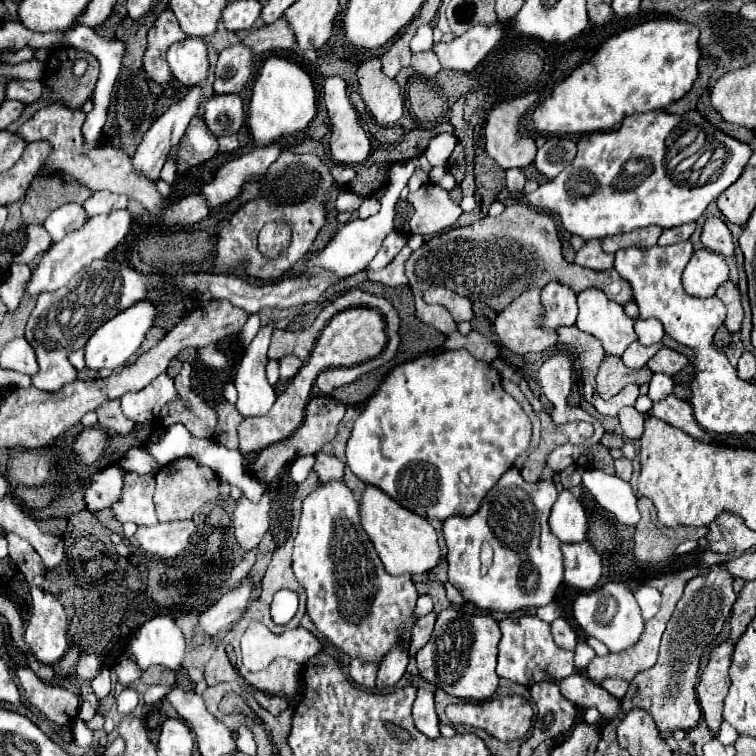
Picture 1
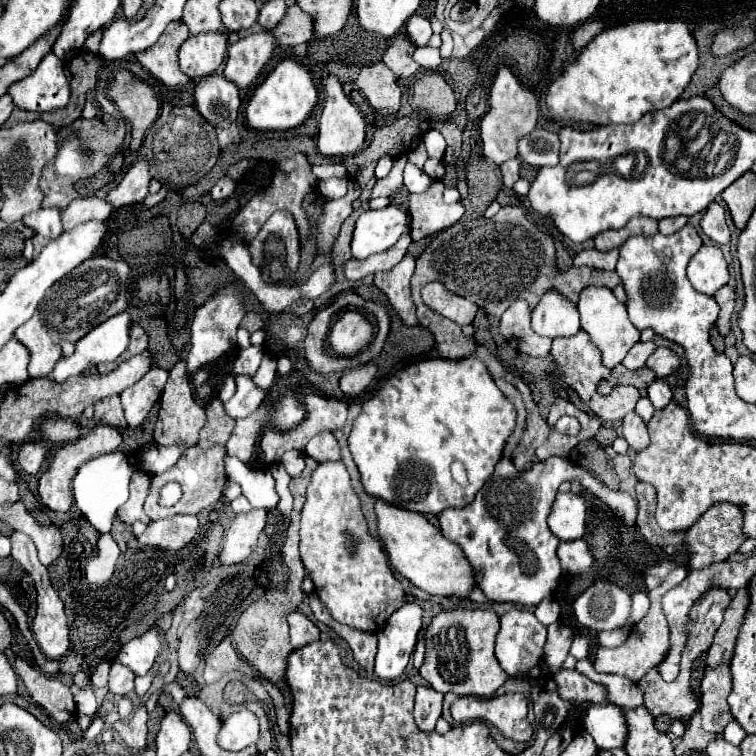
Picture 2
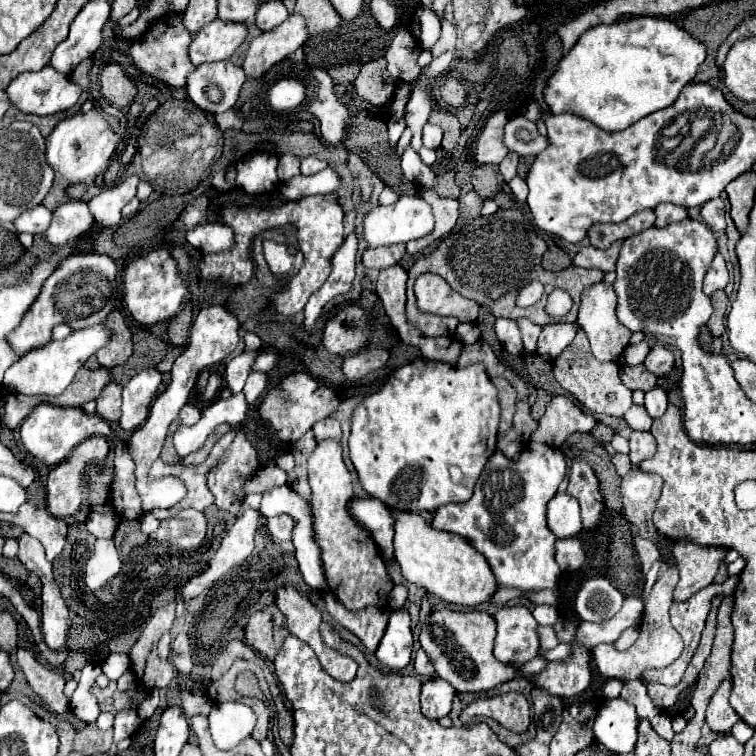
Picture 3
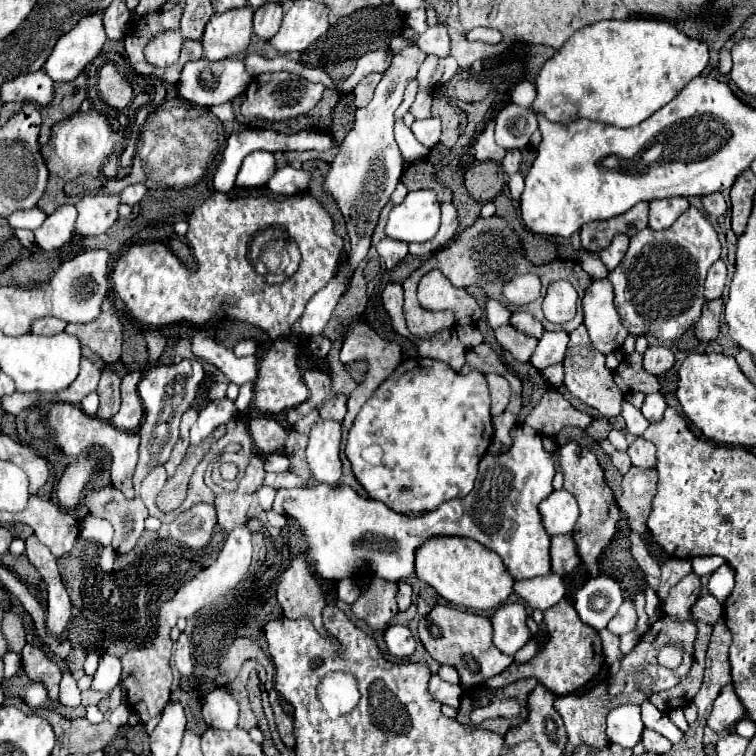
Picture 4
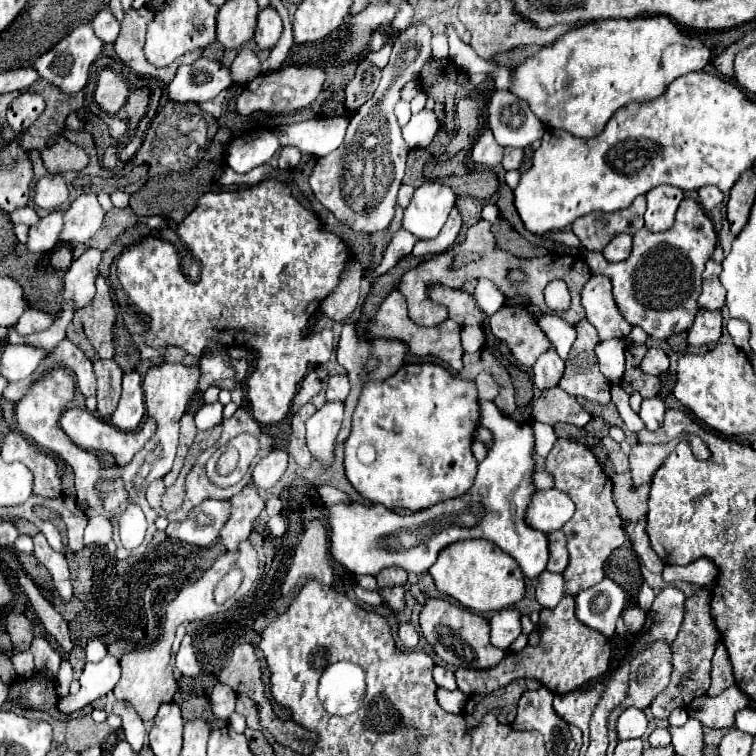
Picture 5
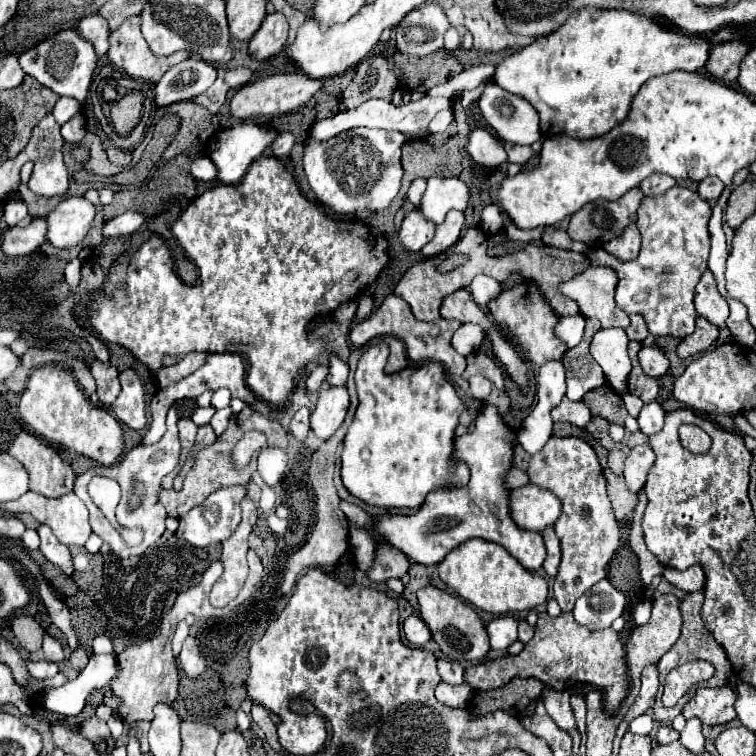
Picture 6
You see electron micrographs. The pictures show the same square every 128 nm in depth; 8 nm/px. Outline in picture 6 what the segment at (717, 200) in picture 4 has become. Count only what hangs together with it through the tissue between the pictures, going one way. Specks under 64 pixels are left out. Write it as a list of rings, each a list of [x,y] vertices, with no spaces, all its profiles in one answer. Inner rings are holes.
[[[708,176],[698,184],[698,194],[704,200],[718,200],[722,190],[724,190],[724,184],[716,176]]]

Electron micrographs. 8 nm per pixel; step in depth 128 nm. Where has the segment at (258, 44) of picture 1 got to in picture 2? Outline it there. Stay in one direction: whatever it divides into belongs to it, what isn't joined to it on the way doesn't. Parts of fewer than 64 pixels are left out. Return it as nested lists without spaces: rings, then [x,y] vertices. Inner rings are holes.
[[[294,4],[286,10],[286,16],[272,32],[276,32],[276,38],[282,44],[282,48],[304,44],[314,36],[314,18],[308,12],[304,12],[298,4]]]

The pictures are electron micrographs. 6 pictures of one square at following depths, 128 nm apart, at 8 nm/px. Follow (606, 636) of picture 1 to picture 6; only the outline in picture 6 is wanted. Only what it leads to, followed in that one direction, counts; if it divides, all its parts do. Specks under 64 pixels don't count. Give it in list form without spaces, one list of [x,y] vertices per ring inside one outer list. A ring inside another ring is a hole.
[[[600,580],[578,598],[574,606],[574,618],[588,630],[604,630],[610,628],[618,616],[622,616],[624,608],[626,596],[608,580]]]

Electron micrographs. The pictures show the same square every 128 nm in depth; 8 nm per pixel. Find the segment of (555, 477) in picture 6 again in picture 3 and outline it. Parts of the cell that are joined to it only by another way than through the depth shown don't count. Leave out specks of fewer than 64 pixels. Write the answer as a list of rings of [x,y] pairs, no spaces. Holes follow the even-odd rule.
[[[574,458],[568,472],[568,494],[572,494],[582,508],[582,526],[584,530],[594,530],[602,524],[604,518],[604,498],[600,494],[600,482],[582,458]]]

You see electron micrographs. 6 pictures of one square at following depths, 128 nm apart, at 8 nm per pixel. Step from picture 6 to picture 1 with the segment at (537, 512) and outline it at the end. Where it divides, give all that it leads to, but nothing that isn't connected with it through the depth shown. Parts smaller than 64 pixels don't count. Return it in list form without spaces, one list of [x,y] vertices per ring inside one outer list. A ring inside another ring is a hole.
[[[562,490],[554,502],[550,514],[552,534],[560,542],[582,542],[586,536],[588,520],[582,504],[572,496],[570,490]]]

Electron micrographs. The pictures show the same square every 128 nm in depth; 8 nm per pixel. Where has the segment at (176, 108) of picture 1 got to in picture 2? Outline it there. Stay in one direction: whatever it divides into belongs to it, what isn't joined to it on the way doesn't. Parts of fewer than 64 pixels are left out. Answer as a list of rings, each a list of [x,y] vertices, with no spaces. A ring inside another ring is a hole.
[[[144,160],[134,162],[130,166],[130,170],[124,174],[124,178],[120,180],[120,184],[116,188],[112,188],[106,194],[106,202],[118,210],[122,206],[130,206],[136,202],[142,202],[144,196],[148,194],[148,182],[152,180],[152,174],[148,172],[148,164]]]

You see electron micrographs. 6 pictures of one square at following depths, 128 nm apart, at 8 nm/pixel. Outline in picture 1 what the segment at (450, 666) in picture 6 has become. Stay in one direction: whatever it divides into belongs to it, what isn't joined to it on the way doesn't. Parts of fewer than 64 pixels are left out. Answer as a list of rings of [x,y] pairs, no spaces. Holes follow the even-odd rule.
[[[420,688],[418,690],[418,696],[414,700],[414,722],[416,722],[416,728],[428,736],[428,738],[436,738],[440,736],[438,732],[438,716],[434,712],[434,692],[432,690],[424,690]]]

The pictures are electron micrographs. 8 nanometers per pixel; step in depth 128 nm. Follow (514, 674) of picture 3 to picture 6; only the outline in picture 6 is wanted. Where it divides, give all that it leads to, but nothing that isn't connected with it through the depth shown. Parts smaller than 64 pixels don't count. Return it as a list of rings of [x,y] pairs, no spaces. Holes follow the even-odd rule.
[[[424,586],[418,590],[418,610],[420,610],[420,616],[426,620],[426,624],[430,626],[430,632],[432,632],[434,640],[438,642],[440,650],[450,660],[478,664],[486,658],[486,654],[490,650],[486,628],[484,628],[480,616],[458,596],[454,596],[446,590],[440,590],[436,586]]]

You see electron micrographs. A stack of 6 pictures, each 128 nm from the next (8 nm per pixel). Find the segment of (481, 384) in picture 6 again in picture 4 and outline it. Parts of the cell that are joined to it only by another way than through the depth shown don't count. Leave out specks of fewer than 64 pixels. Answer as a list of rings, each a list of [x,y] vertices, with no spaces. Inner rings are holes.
[[[486,374],[486,382],[488,382],[488,390],[490,390],[490,412],[492,412],[492,416],[496,416],[496,414],[504,412],[504,408],[508,404],[510,386],[498,374]]]

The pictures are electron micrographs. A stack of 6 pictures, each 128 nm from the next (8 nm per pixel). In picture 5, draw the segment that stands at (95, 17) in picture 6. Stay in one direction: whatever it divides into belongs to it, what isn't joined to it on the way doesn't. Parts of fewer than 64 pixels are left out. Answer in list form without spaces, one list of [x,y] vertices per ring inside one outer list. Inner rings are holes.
[[[100,10],[96,14],[96,18],[90,22],[96,36],[104,42],[104,44],[114,44],[120,32],[120,22],[108,12],[108,10]]]

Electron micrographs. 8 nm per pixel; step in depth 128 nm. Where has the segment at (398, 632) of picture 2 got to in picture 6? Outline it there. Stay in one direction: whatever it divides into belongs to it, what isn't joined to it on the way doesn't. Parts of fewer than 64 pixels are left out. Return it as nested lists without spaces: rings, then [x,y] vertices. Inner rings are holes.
[[[410,614],[406,620],[404,620],[404,632],[406,632],[406,638],[416,644],[416,646],[422,646],[426,644],[428,640],[432,640],[432,634],[430,634],[430,628],[426,626],[426,622],[422,618],[418,618],[416,614]]]

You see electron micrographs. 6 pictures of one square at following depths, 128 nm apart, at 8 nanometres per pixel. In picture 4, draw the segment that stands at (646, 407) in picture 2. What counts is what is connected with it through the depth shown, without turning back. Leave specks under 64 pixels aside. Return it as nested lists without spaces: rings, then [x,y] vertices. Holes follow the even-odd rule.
[[[622,400],[622,416],[626,420],[626,432],[632,436],[640,436],[648,428],[648,420],[642,416],[638,408],[634,408],[628,400]]]

